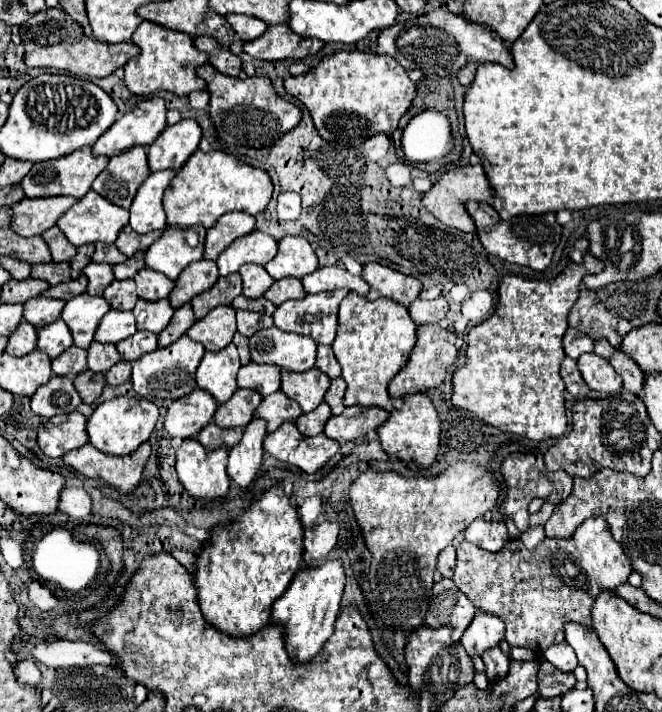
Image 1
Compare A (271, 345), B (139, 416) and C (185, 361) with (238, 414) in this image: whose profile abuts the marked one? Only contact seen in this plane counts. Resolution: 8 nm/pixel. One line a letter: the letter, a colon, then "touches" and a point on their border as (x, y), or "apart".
A: apart
B: apart
C: apart

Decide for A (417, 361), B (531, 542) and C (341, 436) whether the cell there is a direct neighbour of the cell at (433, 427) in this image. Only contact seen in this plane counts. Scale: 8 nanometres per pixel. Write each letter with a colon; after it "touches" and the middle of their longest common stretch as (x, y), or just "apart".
A: touches (415, 391)
B: apart
C: touches (384, 421)

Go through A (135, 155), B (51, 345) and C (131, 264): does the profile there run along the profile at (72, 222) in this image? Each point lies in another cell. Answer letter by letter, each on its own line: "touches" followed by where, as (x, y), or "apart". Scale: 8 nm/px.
A: touches (108, 200)
B: apart
C: apart

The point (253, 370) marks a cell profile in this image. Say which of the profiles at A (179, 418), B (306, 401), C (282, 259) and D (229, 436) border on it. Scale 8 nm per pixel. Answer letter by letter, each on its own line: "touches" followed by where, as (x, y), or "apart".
A: apart
B: touches (280, 379)
C: apart
D: apart

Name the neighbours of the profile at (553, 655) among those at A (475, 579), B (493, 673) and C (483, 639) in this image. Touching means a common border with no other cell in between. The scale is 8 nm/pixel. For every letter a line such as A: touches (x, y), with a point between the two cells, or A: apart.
A: touches (552, 645)
B: apart
C: apart

